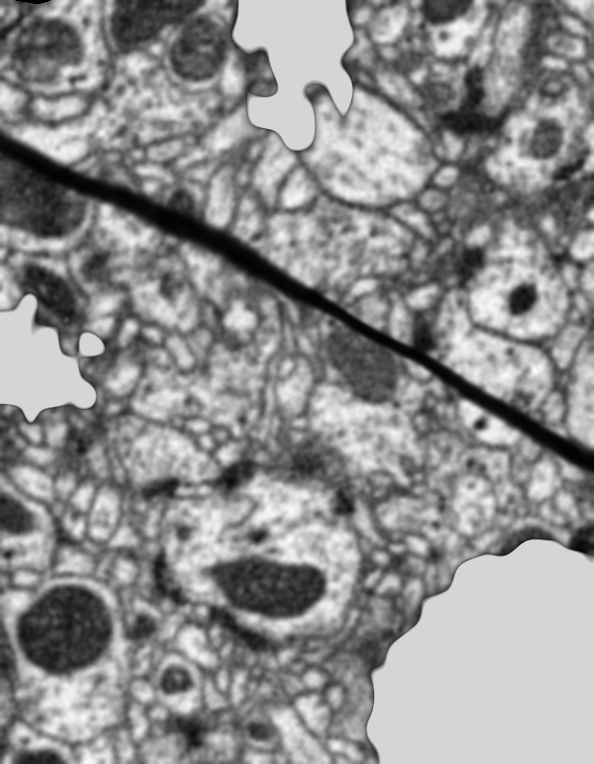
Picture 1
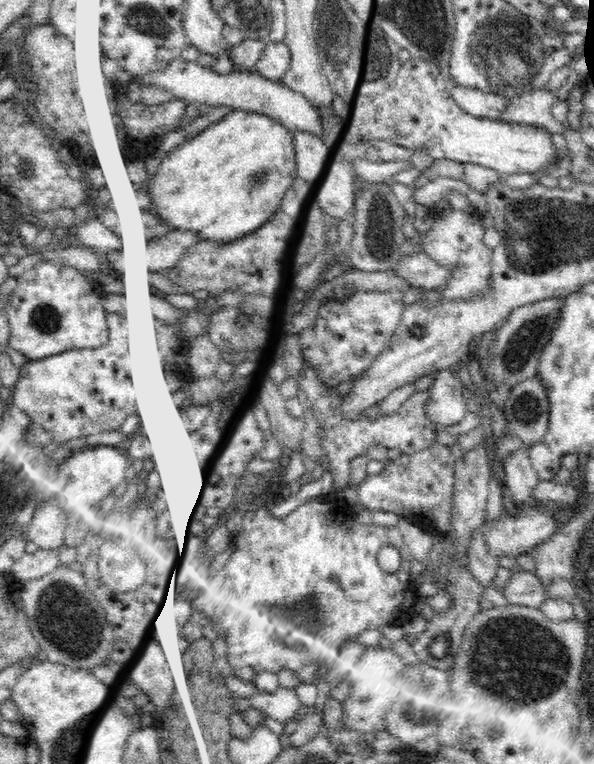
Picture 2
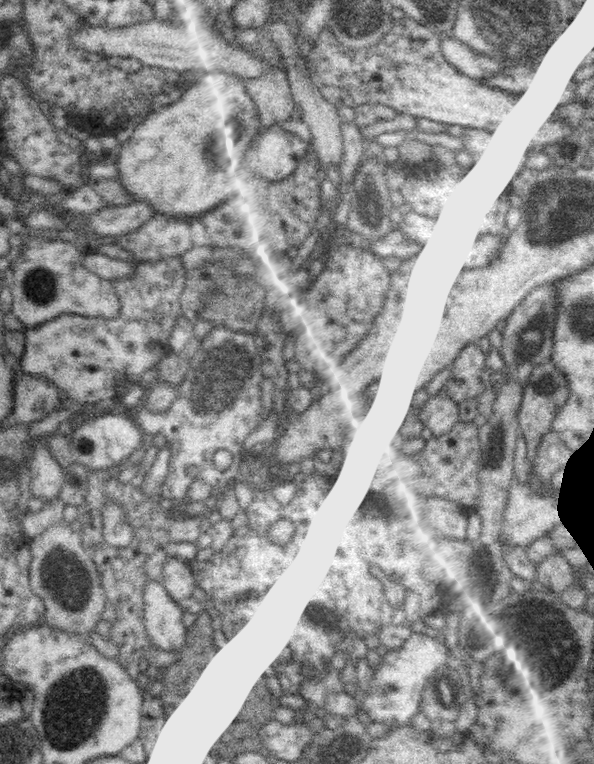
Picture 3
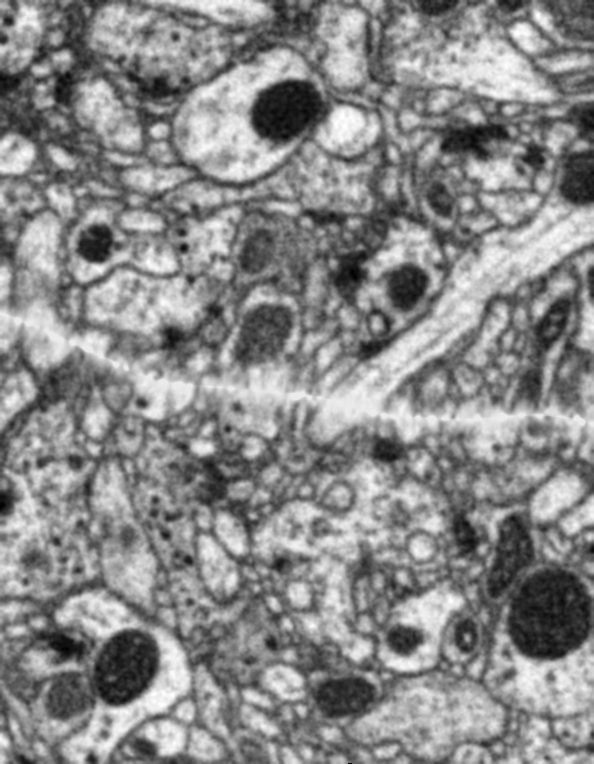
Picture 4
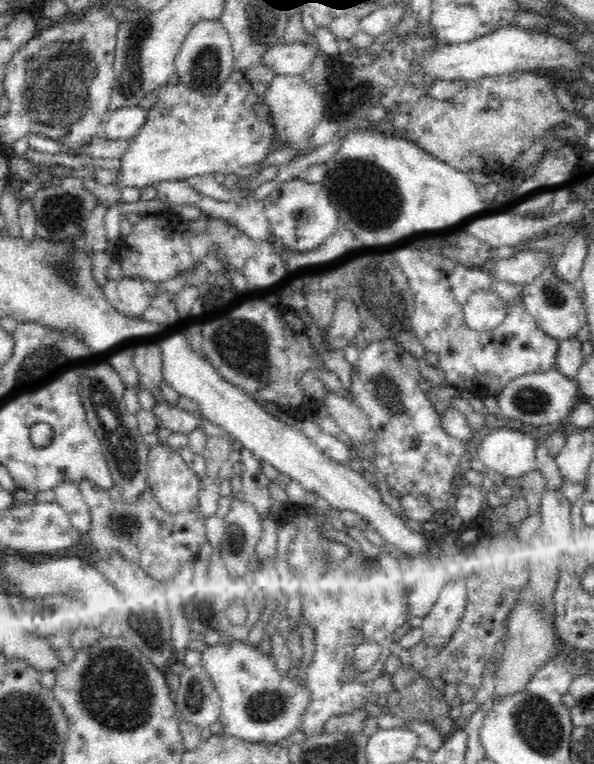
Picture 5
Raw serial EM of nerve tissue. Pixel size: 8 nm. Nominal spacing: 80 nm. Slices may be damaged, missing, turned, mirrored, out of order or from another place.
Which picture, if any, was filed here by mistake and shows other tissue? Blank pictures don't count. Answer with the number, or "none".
none

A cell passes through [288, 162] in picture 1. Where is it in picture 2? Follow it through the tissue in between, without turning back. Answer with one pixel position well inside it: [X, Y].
[311, 154]

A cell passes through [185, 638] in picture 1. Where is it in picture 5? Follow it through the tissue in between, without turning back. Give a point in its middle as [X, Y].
[258, 704]

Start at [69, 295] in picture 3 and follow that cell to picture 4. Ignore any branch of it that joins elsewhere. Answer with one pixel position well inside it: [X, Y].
[97, 244]

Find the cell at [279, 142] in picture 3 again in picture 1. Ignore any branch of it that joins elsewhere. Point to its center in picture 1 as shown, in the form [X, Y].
[299, 190]

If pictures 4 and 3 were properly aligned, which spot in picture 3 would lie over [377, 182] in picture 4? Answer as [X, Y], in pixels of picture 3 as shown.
[310, 205]

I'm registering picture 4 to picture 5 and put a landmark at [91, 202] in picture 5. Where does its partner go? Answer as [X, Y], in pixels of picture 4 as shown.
[556, 114]

